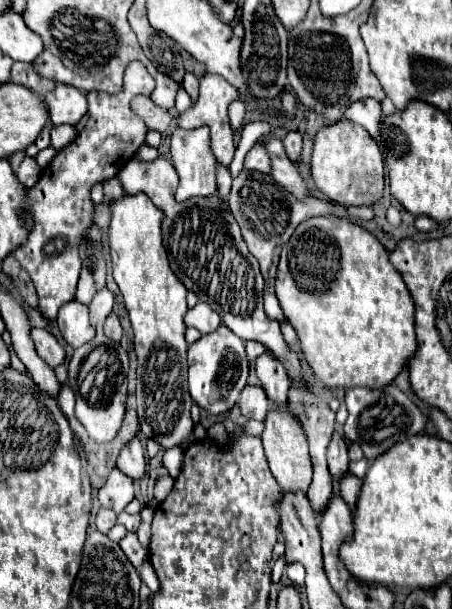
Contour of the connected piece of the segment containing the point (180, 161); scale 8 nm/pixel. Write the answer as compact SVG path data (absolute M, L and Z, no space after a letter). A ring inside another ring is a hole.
M177 127L171 139L171 157L179 173L179 187L175 193L177 201L187 201L193 197L211 197L217 193L217 163L211 155L211 149L207 147L207 127L199 127L195 131L183 131Z

